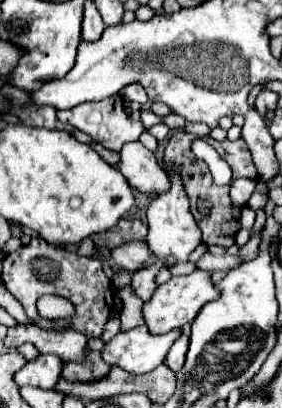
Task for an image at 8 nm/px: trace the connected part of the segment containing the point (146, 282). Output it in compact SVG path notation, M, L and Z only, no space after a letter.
M157 261L155 265L147 267L145 271L137 271L137 273L133 275L131 287L133 287L135 295L141 297L143 301L149 301L151 295L155 293L155 289L157 289L157 285L155 285L155 275L157 275L159 269L161 269L161 263Z

